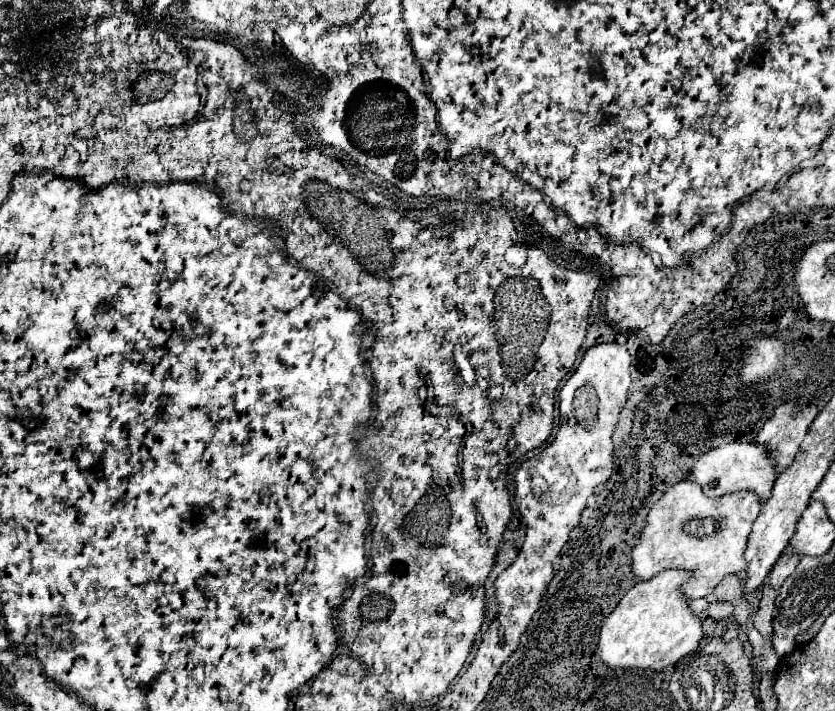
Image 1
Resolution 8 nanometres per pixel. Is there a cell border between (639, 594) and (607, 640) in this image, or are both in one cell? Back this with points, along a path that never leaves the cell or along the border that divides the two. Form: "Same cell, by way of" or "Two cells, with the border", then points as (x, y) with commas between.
Same cell, by way of (625, 615)

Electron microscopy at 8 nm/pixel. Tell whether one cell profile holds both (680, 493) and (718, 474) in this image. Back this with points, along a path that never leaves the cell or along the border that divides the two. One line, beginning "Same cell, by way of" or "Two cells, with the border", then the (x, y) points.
Two cells, with the border (687, 480), (700, 484), (704, 495), (711, 498), (740, 491), (749, 491), (755, 493), (761, 500)

